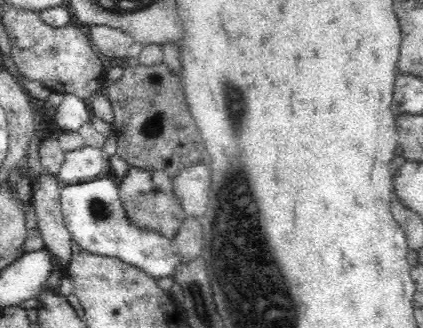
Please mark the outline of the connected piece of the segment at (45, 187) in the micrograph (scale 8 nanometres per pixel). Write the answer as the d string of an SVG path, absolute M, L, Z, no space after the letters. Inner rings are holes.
M45 171L45 177L39 185L35 185L35 211L37 211L37 223L39 231L45 243L45 249L49 249L57 261L59 267L65 271L71 265L73 253L73 239L71 231L65 225L65 215L61 211L61 189L63 185L57 181L57 177L49 175Z

